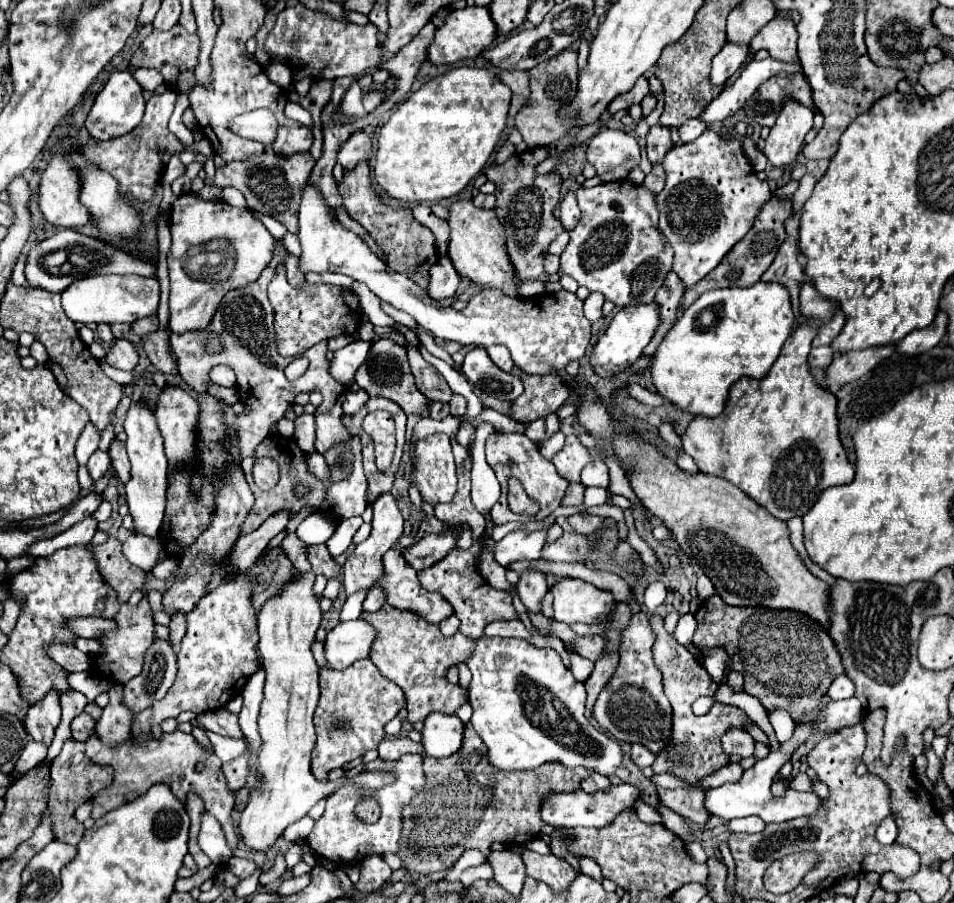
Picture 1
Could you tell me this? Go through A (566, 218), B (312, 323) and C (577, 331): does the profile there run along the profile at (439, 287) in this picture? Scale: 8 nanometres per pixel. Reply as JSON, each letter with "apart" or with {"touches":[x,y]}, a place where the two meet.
{"A":"apart","B":"apart","C":{"touches":[431,297]}}

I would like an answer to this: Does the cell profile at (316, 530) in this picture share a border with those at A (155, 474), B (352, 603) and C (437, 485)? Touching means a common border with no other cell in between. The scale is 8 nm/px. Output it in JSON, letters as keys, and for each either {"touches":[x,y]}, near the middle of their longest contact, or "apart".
{"A":"apart","B":"apart","C":"apart"}

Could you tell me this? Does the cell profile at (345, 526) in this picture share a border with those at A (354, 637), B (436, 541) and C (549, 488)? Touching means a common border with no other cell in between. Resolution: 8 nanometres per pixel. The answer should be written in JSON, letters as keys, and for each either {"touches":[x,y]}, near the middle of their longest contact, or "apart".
{"A":"apart","B":"apart","C":"apart"}

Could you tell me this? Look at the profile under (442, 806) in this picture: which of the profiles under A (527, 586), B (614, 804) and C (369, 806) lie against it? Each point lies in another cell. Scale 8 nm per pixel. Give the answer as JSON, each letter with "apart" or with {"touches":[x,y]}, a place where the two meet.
{"A":"apart","B":{"touches":[546,797]},"C":"apart"}

